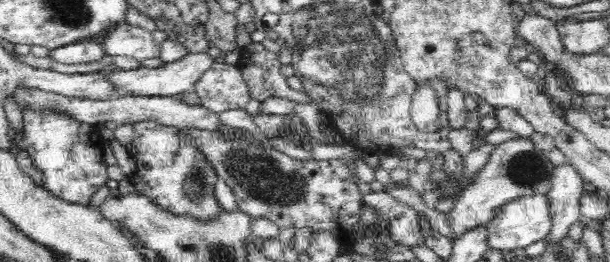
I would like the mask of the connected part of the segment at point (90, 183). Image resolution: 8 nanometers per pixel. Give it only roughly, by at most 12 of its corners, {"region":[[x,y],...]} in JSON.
{"region":[[26,110],[16,134],[52,196],[88,206],[108,182],[94,125]]}

